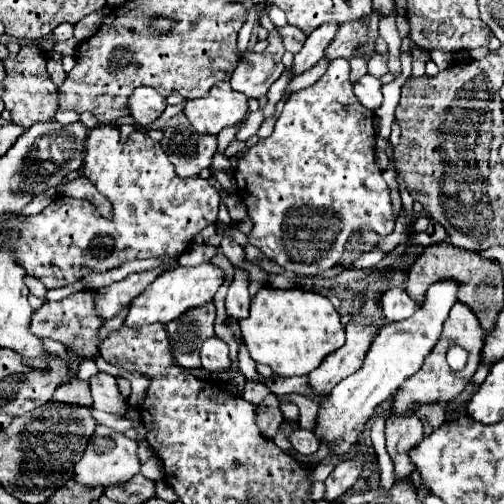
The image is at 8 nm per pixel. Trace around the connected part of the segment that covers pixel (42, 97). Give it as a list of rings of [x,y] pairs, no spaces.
[[[40,41],[28,43],[28,45],[20,47],[18,53],[10,53],[6,59],[2,59],[4,69],[6,69],[6,77],[2,81],[2,85],[4,85],[2,101],[4,101],[6,109],[12,113],[12,121],[24,125],[26,129],[36,121],[54,119],[54,113],[58,109],[58,91],[48,75],[46,61],[48,61],[48,57],[40,49]]]

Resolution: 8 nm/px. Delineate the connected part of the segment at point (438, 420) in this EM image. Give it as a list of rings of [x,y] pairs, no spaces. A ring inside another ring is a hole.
[[[424,403],[424,405],[418,405],[416,407],[416,415],[420,417],[420,421],[424,425],[424,435],[426,437],[446,421],[444,405],[440,405],[440,403]]]

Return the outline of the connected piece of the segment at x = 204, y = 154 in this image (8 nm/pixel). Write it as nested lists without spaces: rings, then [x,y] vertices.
[[[190,127],[184,131],[166,129],[162,137],[164,153],[170,157],[170,163],[176,167],[180,177],[198,175],[202,169],[210,167],[212,155],[216,153],[218,139],[216,135],[196,135]]]

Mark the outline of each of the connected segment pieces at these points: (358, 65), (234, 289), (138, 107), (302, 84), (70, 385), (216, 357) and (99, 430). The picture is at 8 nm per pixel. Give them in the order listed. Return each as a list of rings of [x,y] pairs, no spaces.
[[[356,57],[356,59],[350,59],[350,67],[352,67],[352,71],[350,71],[350,81],[352,83],[356,83],[362,75],[366,75],[366,59],[362,59],[362,57]]]
[[[234,265],[232,285],[226,295],[226,313],[234,319],[248,317],[250,309],[250,291],[248,291],[248,273]]]
[[[138,87],[128,99],[130,115],[140,127],[148,127],[166,109],[166,99],[152,87]]]
[[[322,58],[318,62],[318,65],[315,65],[311,69],[293,78],[291,83],[284,91],[284,96],[289,97],[292,93],[310,87],[316,83],[316,81],[318,81],[318,79],[320,79],[320,77],[327,70],[328,64],[328,61],[326,61],[325,58]]]
[[[70,379],[68,383],[62,383],[56,389],[56,401],[60,403],[74,403],[74,405],[90,405],[92,397],[90,397],[90,385],[88,381],[80,381],[80,379]]]
[[[216,335],[204,341],[200,349],[200,357],[202,357],[202,367],[208,371],[224,371],[230,367],[228,345]]]
[[[98,425],[84,451],[84,457],[74,465],[74,479],[78,479],[80,483],[90,485],[90,487],[94,487],[94,485],[108,487],[108,485],[124,483],[140,471],[140,461],[136,457],[136,449],[138,449],[136,441],[132,441],[126,435],[116,433],[104,425]]]

